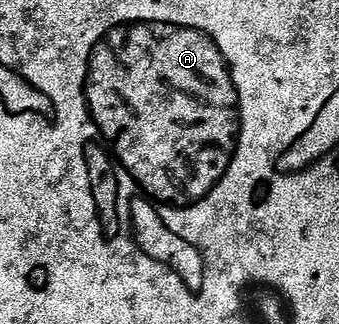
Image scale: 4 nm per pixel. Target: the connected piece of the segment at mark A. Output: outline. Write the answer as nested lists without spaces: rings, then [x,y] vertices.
[[[126,19],[121,23],[108,26],[102,34],[98,35],[98,39],[90,47],[89,54],[84,56],[81,79],[80,103],[86,108],[86,117],[89,118],[89,126],[92,127],[93,144],[108,161],[110,167],[117,169],[119,176],[127,180],[139,198],[141,198],[141,182],[143,182],[149,192],[153,192],[159,198],[167,198],[169,204],[175,204],[182,210],[185,204],[193,206],[200,198],[205,198],[219,184],[237,150],[237,137],[241,134],[241,105],[239,92],[235,88],[233,77],[229,75],[229,65],[211,40],[211,36],[199,32],[199,28],[191,26],[187,20]]]

